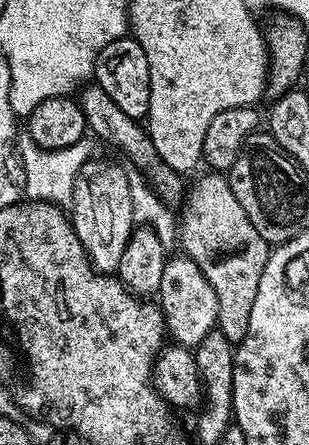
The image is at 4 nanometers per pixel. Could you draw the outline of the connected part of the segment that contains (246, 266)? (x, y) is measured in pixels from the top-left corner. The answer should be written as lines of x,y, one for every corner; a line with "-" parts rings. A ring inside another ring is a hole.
209,171
196,185
187,189
182,201
184,217
178,220
178,244
183,255
198,262
198,270
206,274
206,282
218,297
216,328
234,346
246,338
246,326
250,326
250,310
258,294
258,282
262,282
262,270
270,245
254,230
254,222
246,218
246,210
238,206
234,190
230,190
227,175

